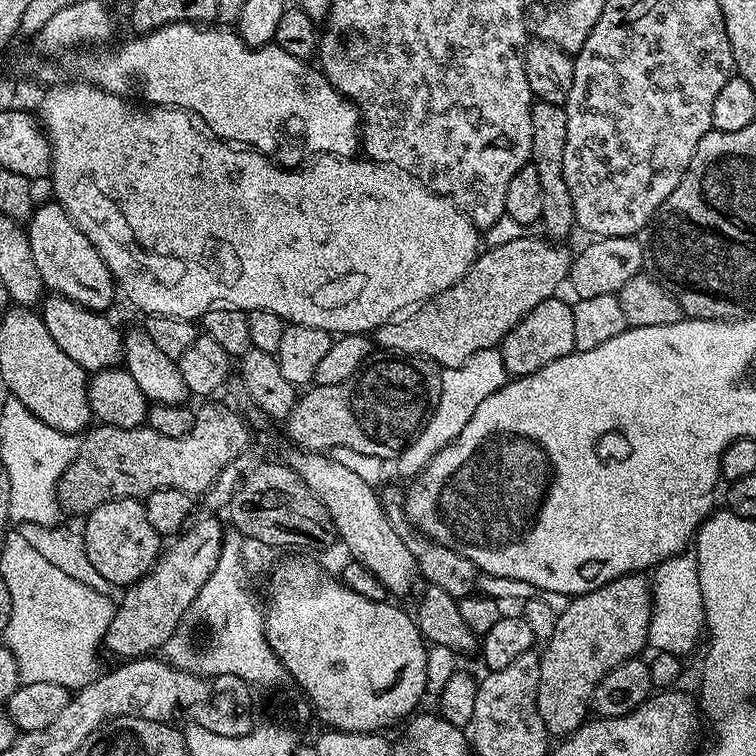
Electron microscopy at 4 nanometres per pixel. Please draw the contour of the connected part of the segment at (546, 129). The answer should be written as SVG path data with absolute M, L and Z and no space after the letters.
M536 102L532 105L532 159L542 185L543 235L553 242L564 242L576 228L574 202L570 202L570 190L566 190L566 178L562 174L562 154L566 154L566 110L562 104Z

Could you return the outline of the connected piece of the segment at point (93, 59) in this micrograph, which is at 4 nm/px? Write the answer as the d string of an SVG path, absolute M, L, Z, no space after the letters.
M167 24L135 38L137 40L128 40L109 52L93 51L96 53L80 64L80 72L84 75L81 77L87 83L116 96L141 96L136 98L148 106L182 108L211 135L265 154L276 152L275 159L284 166L299 165L300 155L307 158L325 154L345 158L357 155L362 144L360 114L356 111L356 105L341 96L319 67L309 66L305 61L294 58L294 54L286 54L286 50L275 46L250 48L235 31L224 26Z

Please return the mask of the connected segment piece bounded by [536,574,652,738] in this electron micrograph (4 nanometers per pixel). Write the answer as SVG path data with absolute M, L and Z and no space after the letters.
M644 574L619 576L598 590L571 597L565 608L559 609L554 634L540 652L540 677L538 678L538 714L546 726L549 737L563 738L576 731L590 716L592 695L602 678L614 666L639 657L648 644L648 627L652 613L652 585Z

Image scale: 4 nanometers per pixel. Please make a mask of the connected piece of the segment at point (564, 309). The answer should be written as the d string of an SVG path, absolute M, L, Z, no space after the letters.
M560 299L538 302L538 306L534 306L534 310L530 310L530 314L526 314L526 318L522 318L522 322L518 322L518 326L514 326L514 330L510 330L510 334L506 334L499 344L509 377L529 376L542 370L542 366L550 366L550 362L558 362L558 358L576 351L572 304Z

